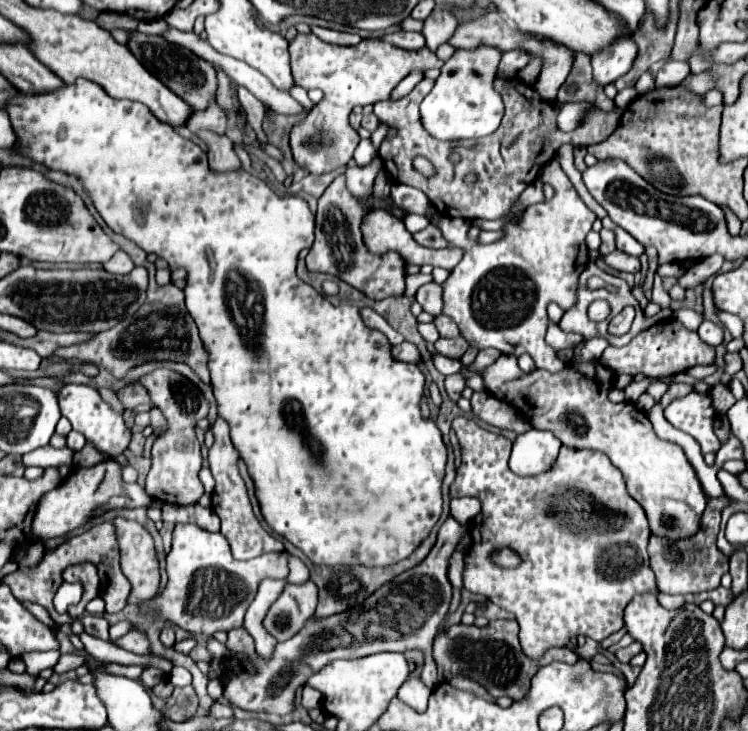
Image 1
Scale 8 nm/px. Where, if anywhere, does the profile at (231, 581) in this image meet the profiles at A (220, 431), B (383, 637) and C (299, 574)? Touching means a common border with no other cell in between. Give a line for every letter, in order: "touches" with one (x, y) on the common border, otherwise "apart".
A: touches (246, 559)
B: touches (234, 628)
C: touches (288, 567)

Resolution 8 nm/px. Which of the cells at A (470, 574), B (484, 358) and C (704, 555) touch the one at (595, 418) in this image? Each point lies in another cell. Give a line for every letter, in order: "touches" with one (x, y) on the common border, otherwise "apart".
A: touches (621, 475)
B: touches (489, 364)
C: touches (684, 537)

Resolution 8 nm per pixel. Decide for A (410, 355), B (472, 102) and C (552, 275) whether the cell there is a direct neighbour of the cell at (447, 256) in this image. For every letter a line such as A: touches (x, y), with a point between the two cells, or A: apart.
A: apart
B: apart
C: touches (462, 255)

